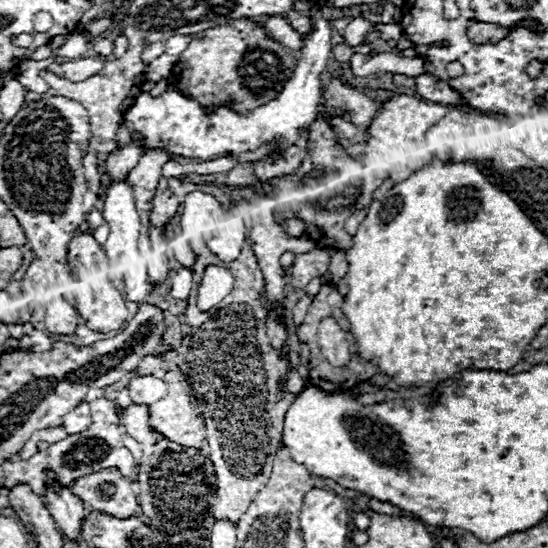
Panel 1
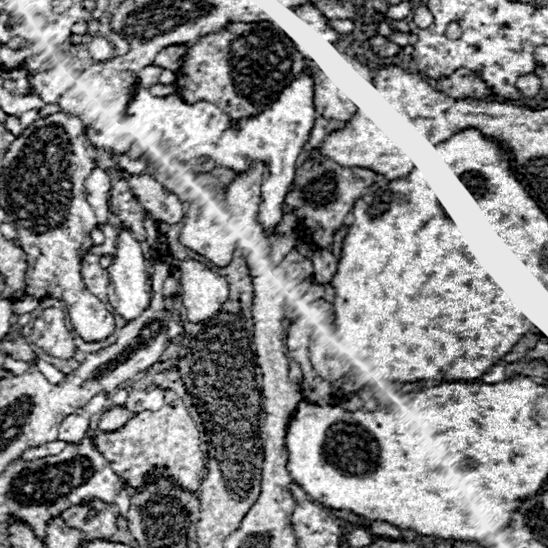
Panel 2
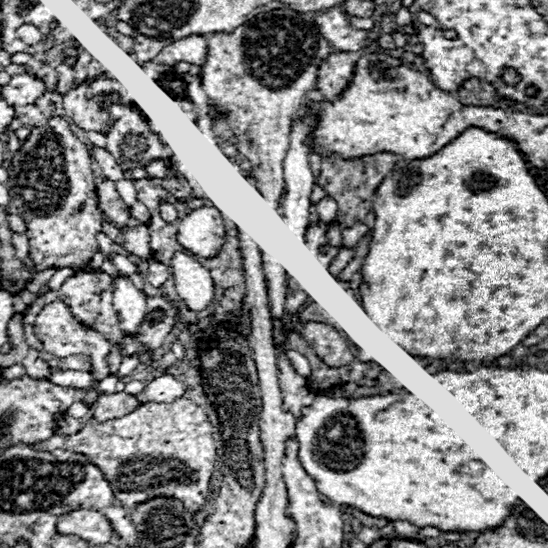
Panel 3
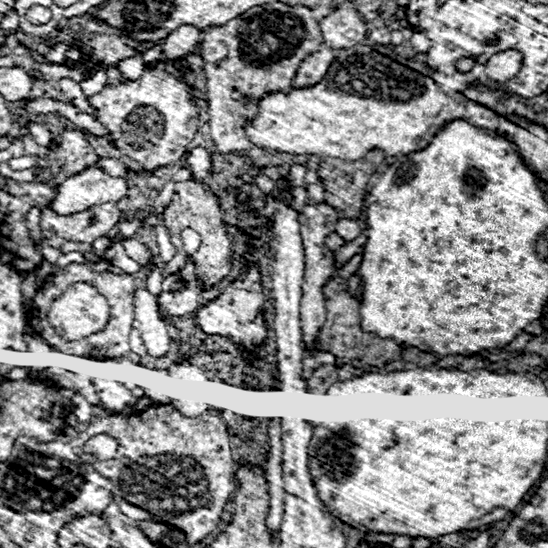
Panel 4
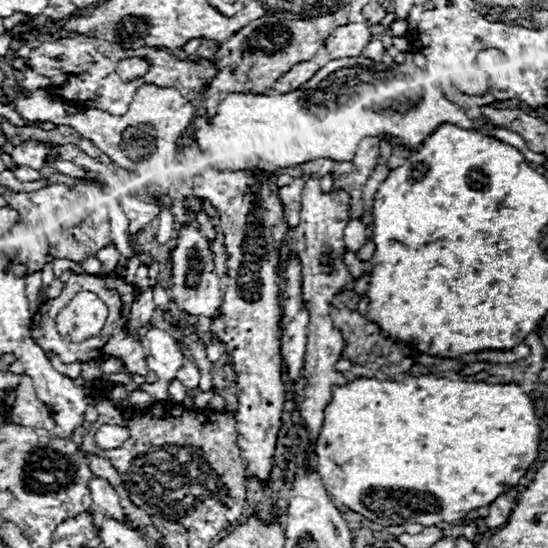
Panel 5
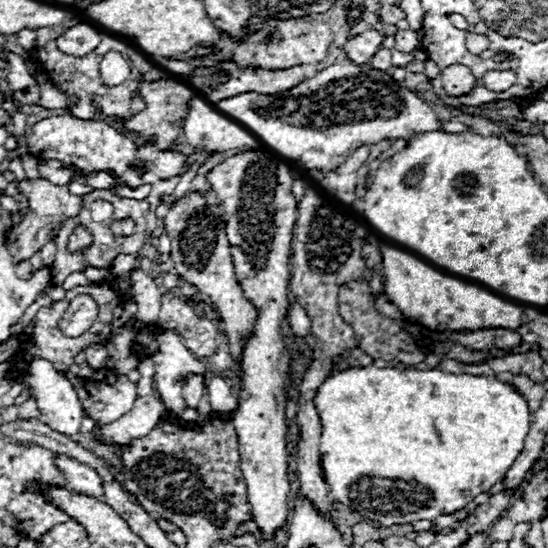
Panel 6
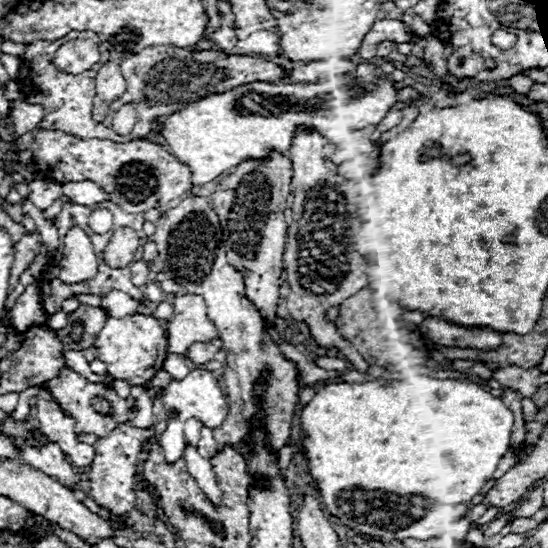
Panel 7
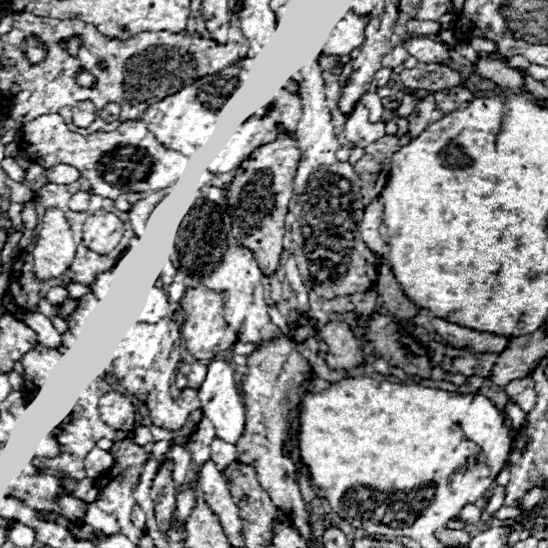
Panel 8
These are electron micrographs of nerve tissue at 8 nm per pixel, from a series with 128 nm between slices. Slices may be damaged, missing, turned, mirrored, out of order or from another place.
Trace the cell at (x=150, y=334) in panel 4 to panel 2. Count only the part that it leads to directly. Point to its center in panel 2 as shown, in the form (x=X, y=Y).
(x=128, y=291)

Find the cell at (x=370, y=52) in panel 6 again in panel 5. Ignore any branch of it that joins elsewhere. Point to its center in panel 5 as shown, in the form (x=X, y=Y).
(x=347, y=40)

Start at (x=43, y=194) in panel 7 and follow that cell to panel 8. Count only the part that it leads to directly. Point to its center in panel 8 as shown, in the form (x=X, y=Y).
(x=36, y=179)

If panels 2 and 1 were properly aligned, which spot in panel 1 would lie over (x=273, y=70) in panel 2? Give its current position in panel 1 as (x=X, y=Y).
(x=275, y=70)

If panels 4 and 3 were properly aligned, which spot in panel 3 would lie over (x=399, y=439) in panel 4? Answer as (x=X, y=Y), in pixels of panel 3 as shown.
(x=394, y=432)

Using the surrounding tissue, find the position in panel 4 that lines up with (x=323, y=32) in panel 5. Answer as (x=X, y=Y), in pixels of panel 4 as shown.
(x=329, y=20)

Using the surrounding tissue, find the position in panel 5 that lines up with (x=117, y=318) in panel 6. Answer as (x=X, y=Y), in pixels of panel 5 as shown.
(x=118, y=324)

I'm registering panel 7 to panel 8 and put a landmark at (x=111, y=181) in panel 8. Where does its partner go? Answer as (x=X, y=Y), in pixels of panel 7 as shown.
(x=127, y=196)

